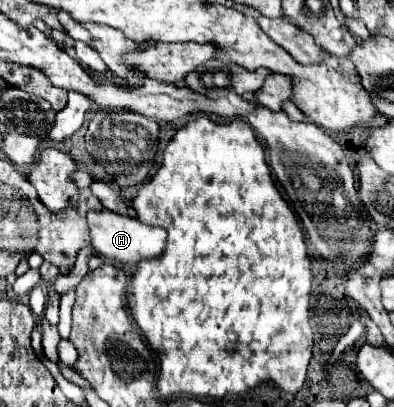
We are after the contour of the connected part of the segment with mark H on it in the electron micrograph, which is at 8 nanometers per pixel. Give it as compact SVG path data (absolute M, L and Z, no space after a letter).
M89 211L87 213L87 223L89 223L89 235L91 235L91 247L99 257L105 257L109 261L117 261L117 263L127 263L127 265L135 265L139 261L145 259L153 259L159 257L165 249L165 241L167 241L167 233L161 227L151 227L141 223L139 219L129 219L127 215L117 215L113 211Z

